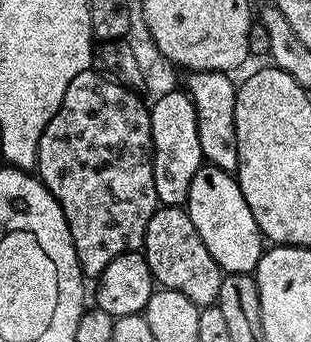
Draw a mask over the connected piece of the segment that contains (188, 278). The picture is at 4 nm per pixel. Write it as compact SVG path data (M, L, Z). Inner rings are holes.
M158 206L147 225L143 254L154 280L164 290L183 293L198 309L216 304L223 272L215 257L207 253L207 245L203 245L203 237L184 206Z

